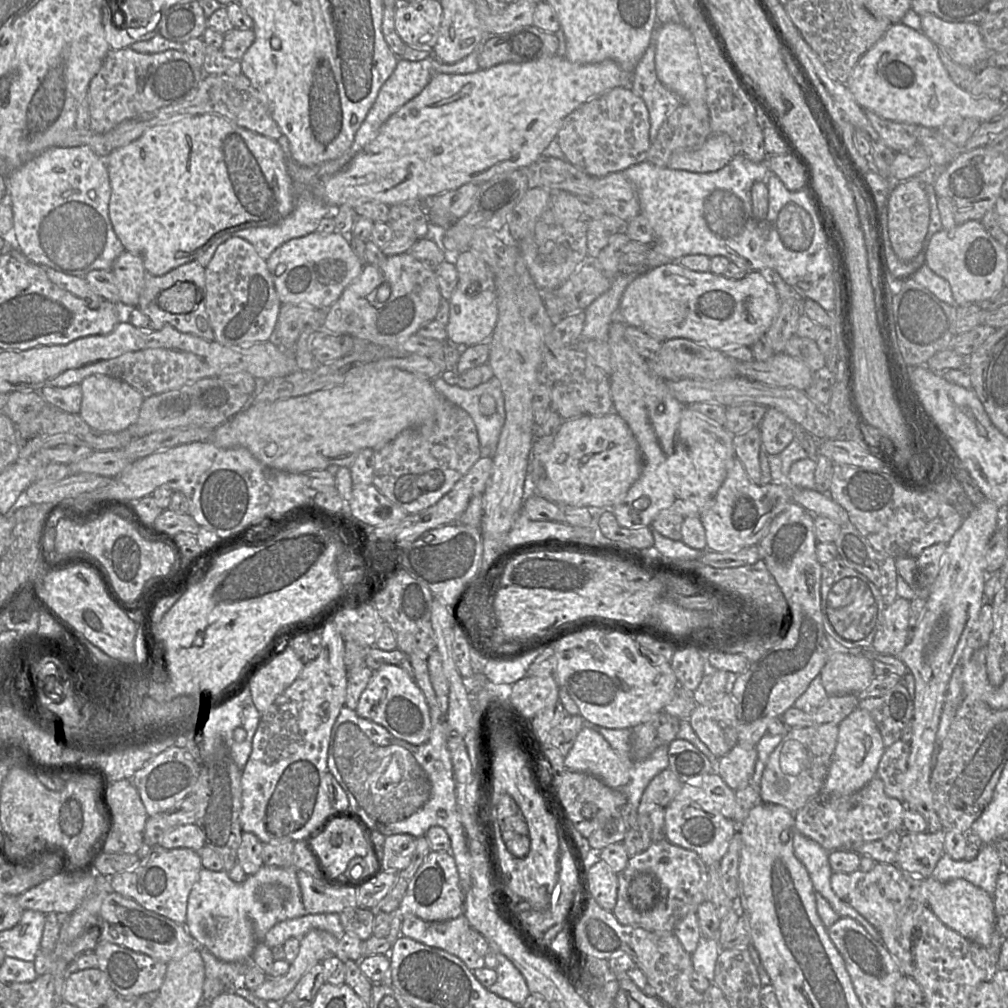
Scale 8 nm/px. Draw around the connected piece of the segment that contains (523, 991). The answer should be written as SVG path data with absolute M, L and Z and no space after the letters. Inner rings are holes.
M496 953L496 982L488 989L515 1005L521 1006L530 995L525 978L521 972L501 953Z

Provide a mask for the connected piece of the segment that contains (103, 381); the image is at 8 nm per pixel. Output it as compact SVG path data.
M93 374L80 383L82 402L80 417L101 432L120 432L134 424L140 414L144 396L126 382L103 374Z

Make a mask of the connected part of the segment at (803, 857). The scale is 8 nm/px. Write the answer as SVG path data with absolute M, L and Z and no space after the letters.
M795 828L793 850L797 859L807 869L815 893L822 895L840 917L849 917L859 922L878 941L878 929L863 918L853 907L842 901L831 888L830 878L834 873L829 864L829 853L821 845L799 833Z

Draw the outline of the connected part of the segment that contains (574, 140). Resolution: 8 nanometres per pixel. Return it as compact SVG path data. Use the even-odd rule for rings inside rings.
M629 86L616 87L570 113L556 139L565 159L594 178L623 172L646 161L652 143L649 112L644 101Z

